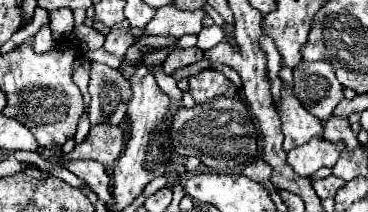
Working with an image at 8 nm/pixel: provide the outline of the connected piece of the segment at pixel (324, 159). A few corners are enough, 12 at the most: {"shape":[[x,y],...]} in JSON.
{"shape":[[314,137],[288,153],[288,165],[310,177],[334,167],[342,145]]}

